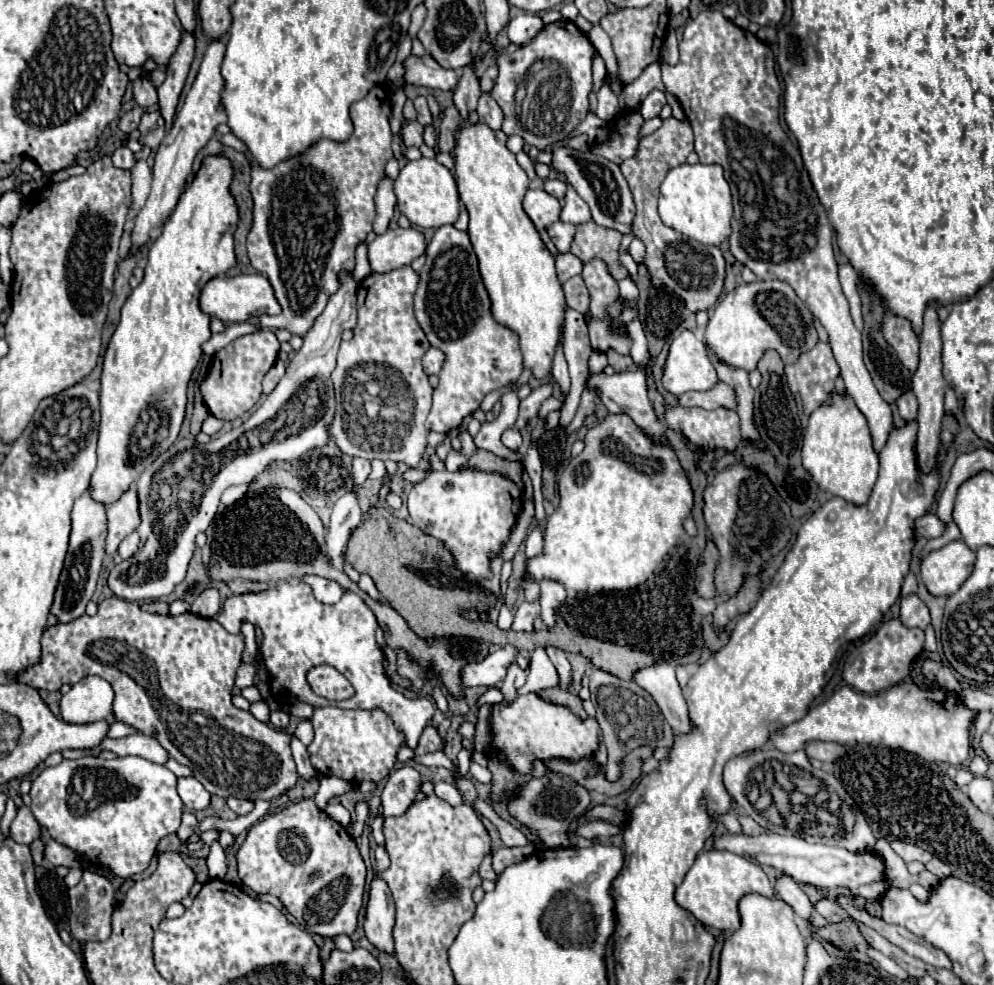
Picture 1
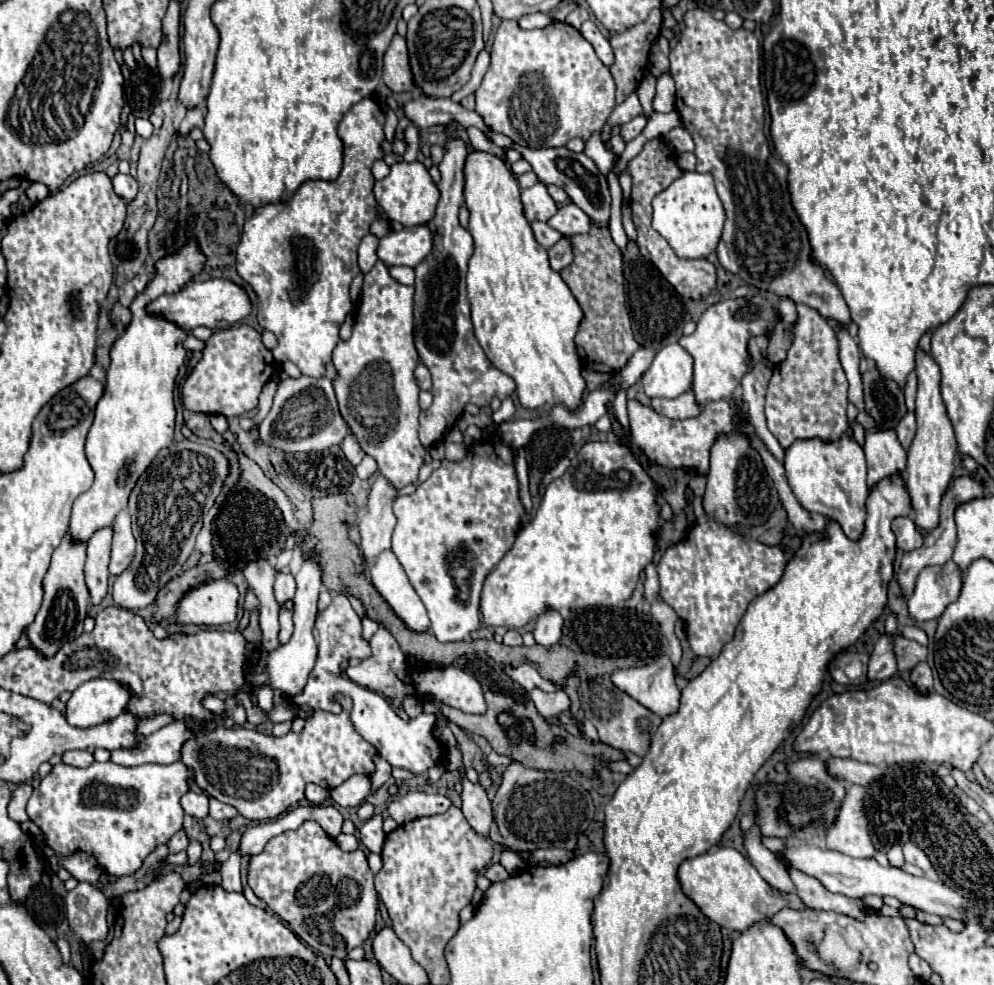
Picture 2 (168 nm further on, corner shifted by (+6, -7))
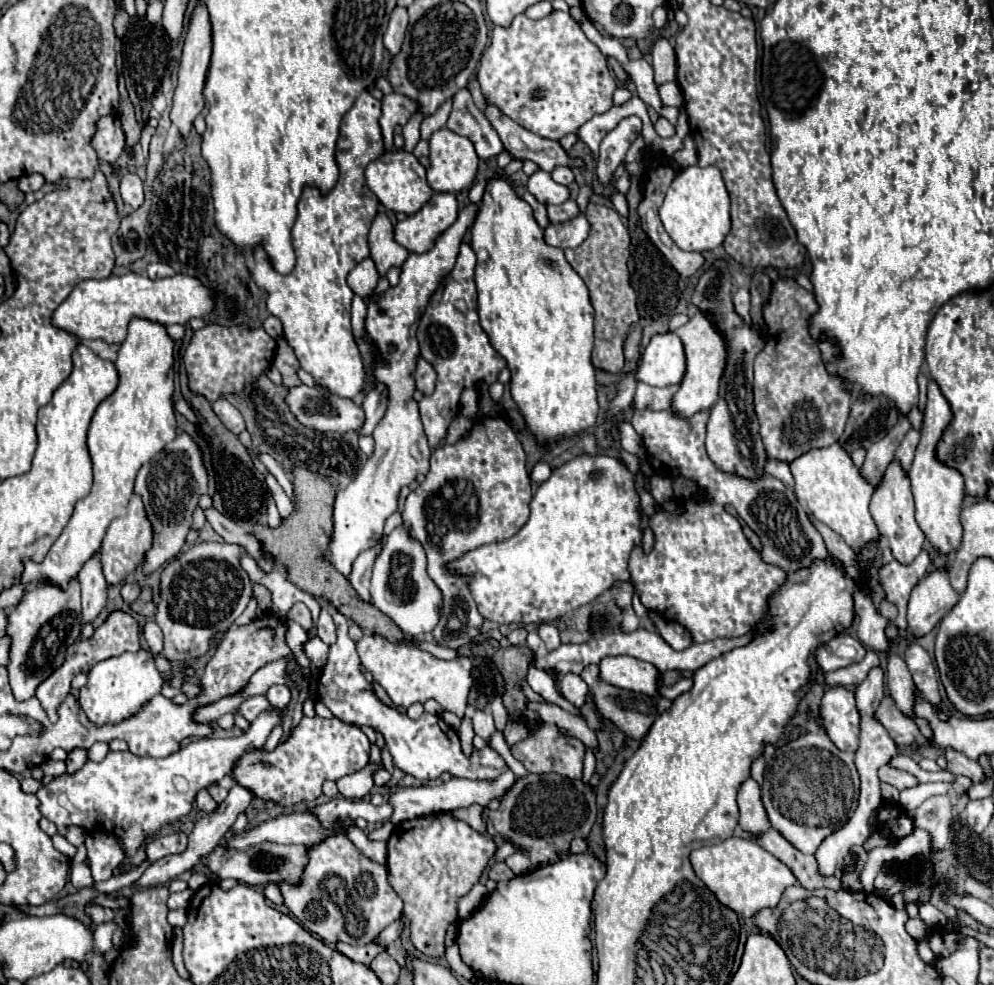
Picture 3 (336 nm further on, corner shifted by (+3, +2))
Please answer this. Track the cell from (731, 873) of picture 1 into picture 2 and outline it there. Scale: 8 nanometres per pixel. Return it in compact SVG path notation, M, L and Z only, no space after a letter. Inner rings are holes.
M734 848L708 850L696 858L684 860L678 868L678 882L682 892L700 908L700 912L716 922L720 928L746 930L756 920L772 918L782 908L804 910L804 902L796 894L778 894L758 870Z

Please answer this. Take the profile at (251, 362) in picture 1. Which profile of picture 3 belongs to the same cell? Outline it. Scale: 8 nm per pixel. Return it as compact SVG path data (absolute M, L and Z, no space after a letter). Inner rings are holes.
M205 325L195 331L191 343L183 355L183 363L189 375L189 385L195 393L201 393L209 401L221 395L241 391L247 383L255 381L269 365L275 353L275 339L271 339L265 329L245 329L241 327L221 327Z

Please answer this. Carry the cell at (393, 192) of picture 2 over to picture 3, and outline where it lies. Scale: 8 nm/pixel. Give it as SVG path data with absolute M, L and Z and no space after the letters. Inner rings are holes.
M405 149L399 151L387 151L381 157L377 157L375 161L371 161L365 169L365 179L367 179L367 187L379 197L379 201L385 205L385 209L389 211L403 211L407 215L417 213L433 195L431 187L427 185L425 179L425 167L417 161L417 157Z

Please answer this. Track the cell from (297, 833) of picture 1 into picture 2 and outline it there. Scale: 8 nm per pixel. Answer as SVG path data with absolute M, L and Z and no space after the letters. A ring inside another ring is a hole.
M304 822L296 830L270 838L260 854L250 856L248 886L260 900L268 904L274 914L278 914L294 930L294 934L304 944L318 950L322 956L344 958L348 950L360 946L368 938L376 924L378 892L374 890L374 874L368 868L364 852L360 849L342 852L336 840L330 838L316 822Z

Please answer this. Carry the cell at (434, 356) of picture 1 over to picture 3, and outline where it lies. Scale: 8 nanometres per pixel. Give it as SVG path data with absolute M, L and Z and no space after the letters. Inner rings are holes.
M417 357L417 367L413 371L413 379L415 379L415 389L421 391L423 395L431 395L435 389L435 379L437 373L433 369L433 365L429 365L423 357Z

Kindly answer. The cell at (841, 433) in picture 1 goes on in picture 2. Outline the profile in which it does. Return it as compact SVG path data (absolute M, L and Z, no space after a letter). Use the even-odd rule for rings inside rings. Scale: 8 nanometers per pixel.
M844 434L836 442L826 442L820 438L796 440L786 450L784 468L794 496L806 510L836 520L850 540L858 540L862 536L866 518L864 502L868 496L866 460L862 446L852 436Z

